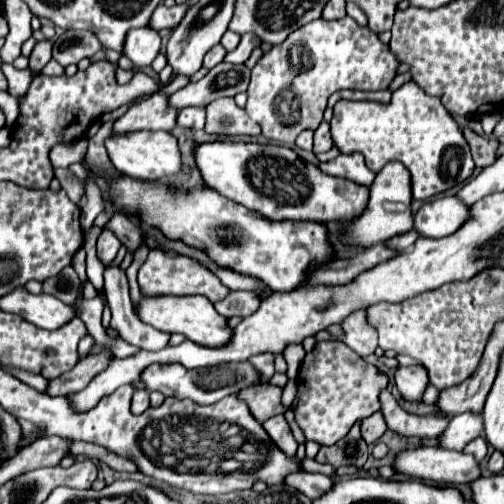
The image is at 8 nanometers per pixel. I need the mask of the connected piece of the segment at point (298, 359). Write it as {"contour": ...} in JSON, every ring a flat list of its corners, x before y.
{"contour":[[290,345,290,347,284,349,284,357,286,357,286,363,288,363,288,371,286,371,288,377,296,377,298,367,300,367,304,355,306,355,306,353,304,353,302,345]]}

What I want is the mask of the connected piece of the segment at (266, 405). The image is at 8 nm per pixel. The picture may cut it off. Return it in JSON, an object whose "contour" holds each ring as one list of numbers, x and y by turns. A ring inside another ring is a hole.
{"contour":[[268,381,262,383,254,383,246,389,240,391,242,399,246,399,252,415,264,423,266,419,284,413,288,407,282,405,282,387,276,387]]}

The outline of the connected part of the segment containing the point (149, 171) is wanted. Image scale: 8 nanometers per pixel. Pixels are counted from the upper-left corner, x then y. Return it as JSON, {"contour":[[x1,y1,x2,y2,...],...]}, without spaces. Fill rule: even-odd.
{"contour":[[136,131,130,135,116,135,106,139,106,149,110,161,118,171,142,181,156,181,168,175,176,175,182,169,182,157,178,149,178,139,168,131]]}

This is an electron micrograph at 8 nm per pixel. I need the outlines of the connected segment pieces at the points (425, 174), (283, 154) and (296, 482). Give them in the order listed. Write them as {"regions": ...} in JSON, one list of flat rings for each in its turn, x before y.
{"regions":[[[408,81,396,89,390,103,340,99,334,105,330,127,334,145,342,153,360,151,366,165,374,173,378,173,390,161,402,161,412,173,412,195,420,201,464,183,474,171,470,147,458,123,438,97,422,93,422,87,418,87,414,81]],[[214,141,196,147,196,165,206,185,272,221,352,221,364,213,370,189,322,173,282,145]],[[294,473,286,477,286,485,302,491,310,499,318,499,322,493,332,489,334,481,322,473]]]}

